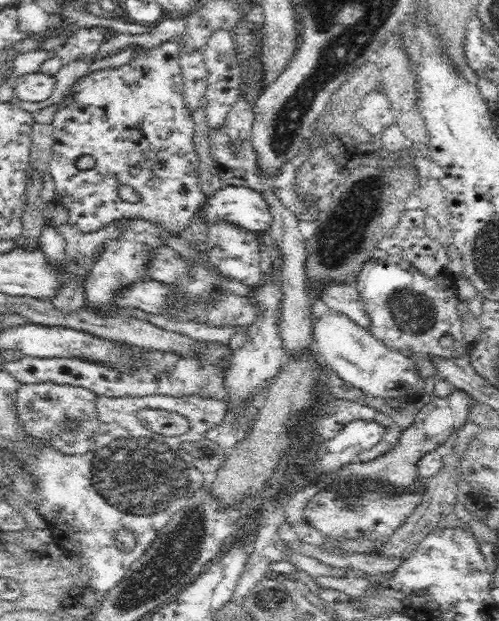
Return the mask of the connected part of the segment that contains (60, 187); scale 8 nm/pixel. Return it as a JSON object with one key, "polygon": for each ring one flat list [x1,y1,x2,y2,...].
{"polygon":[[125,41,122,44,121,59,113,62,103,61,92,68,85,76,81,77,68,95,71,99,68,106,60,107,52,120,54,139,53,159,49,163,48,172,53,176,55,181,55,197,54,202,67,208,69,221,68,223,83,233,98,231,106,227,112,222,121,220,143,219,151,222,153,225,161,226,171,234,178,236,185,231,196,215,203,209,206,203,206,196,200,189,200,178,198,170,200,163,198,153,193,143,193,120,191,120,191,111,185,105,184,100,184,83,182,80,179,65,179,50,177,41,163,41,155,47,142,47,141,45,129,46]]}

